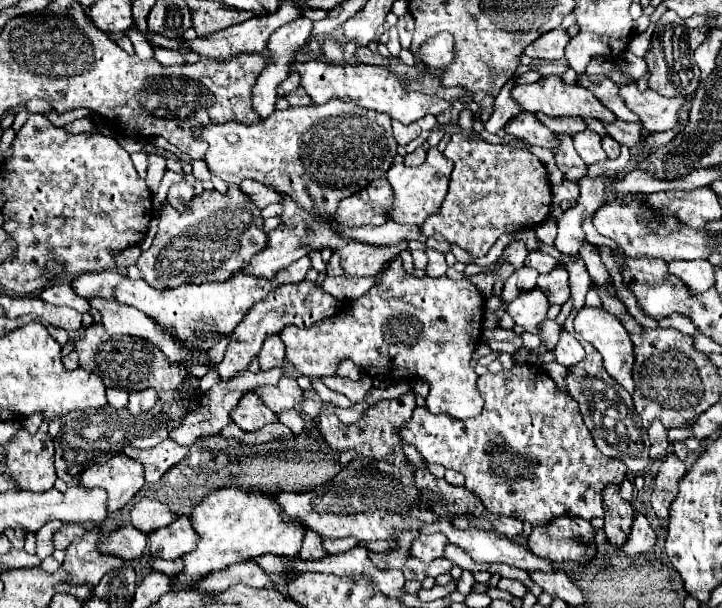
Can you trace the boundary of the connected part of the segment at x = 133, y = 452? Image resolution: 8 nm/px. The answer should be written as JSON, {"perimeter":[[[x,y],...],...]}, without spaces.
{"perimeter":[[[164,440],[158,446],[148,448],[148,450],[140,450],[140,448],[134,448],[134,446],[126,446],[124,452],[130,458],[138,460],[144,466],[146,482],[148,484],[154,484],[156,480],[160,480],[160,476],[168,468],[172,468],[174,464],[178,464],[188,454],[188,448],[186,446],[180,446],[180,444],[174,444],[172,440]]]}

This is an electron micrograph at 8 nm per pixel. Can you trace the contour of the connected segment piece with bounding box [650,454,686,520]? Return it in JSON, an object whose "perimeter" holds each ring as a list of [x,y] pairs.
{"perimeter":[[[668,454],[666,460],[662,462],[660,470],[658,470],[658,476],[656,476],[656,482],[654,482],[656,486],[654,486],[654,492],[652,492],[652,498],[650,498],[650,504],[652,504],[652,508],[654,508],[654,512],[660,520],[668,518],[670,504],[676,498],[676,492],[678,492],[678,480],[684,474],[686,474],[684,462],[680,462],[676,458],[676,454]]]}

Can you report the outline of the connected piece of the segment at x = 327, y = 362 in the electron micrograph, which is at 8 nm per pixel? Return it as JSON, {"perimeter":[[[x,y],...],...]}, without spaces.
{"perimeter":[[[394,258],[390,268],[384,272],[378,284],[374,284],[362,298],[354,300],[338,312],[332,320],[316,322],[308,328],[288,326],[280,332],[286,344],[286,358],[296,366],[296,370],[308,378],[334,376],[336,366],[342,358],[350,358],[364,374],[376,378],[422,378],[430,384],[426,406],[434,414],[450,414],[454,418],[472,418],[482,410],[482,398],[476,390],[476,372],[470,366],[474,346],[482,334],[482,312],[484,296],[480,290],[466,279],[454,281],[446,274],[440,278],[412,276],[404,270],[402,258]]]}

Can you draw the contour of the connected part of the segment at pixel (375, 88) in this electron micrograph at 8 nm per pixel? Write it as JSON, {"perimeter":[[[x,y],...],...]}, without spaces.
{"perimeter":[[[308,60],[308,62],[296,62],[292,64],[292,72],[300,72],[302,76],[302,88],[308,92],[308,96],[314,100],[314,104],[326,104],[330,98],[342,98],[352,100],[368,110],[386,112],[390,118],[400,120],[402,124],[412,124],[426,114],[442,114],[452,106],[452,102],[446,102],[438,96],[428,96],[416,90],[408,90],[404,82],[388,68],[388,66],[328,66],[320,60]]]}

